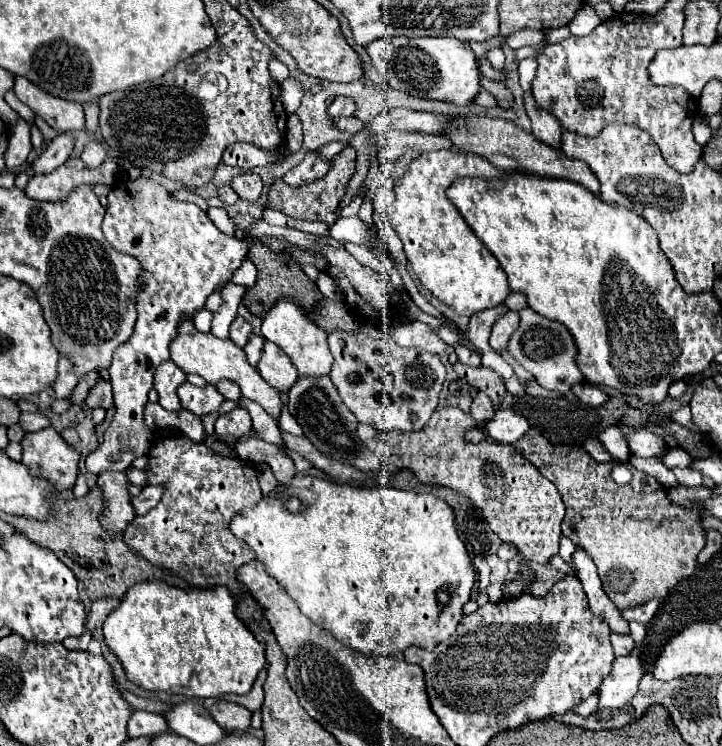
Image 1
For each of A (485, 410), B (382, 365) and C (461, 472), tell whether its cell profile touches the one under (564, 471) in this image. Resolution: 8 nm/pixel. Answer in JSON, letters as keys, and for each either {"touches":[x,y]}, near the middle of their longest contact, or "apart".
{"A":"apart","B":"apart","C":{"touches":[546,479]}}

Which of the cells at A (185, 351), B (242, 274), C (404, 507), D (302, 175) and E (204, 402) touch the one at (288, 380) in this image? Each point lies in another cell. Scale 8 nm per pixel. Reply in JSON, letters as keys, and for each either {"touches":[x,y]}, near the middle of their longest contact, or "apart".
{"A":{"touches":[268,382]},"B":"apart","C":"apart","D":"apart","E":"apart"}

